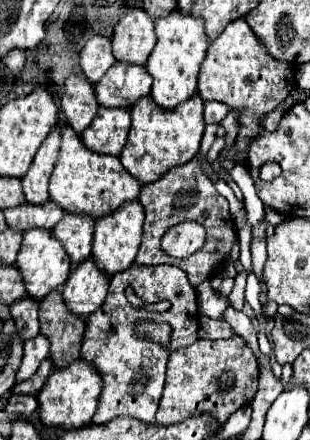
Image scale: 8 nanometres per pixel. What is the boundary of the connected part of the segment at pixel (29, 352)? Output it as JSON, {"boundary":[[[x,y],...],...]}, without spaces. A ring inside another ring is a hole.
{"boundary":[[[37,335],[37,337],[33,337],[33,339],[27,339],[27,341],[25,341],[23,363],[21,363],[19,371],[17,371],[17,383],[29,379],[29,377],[37,371],[39,363],[41,363],[47,355],[49,355],[49,339],[45,339],[43,335]]]}

